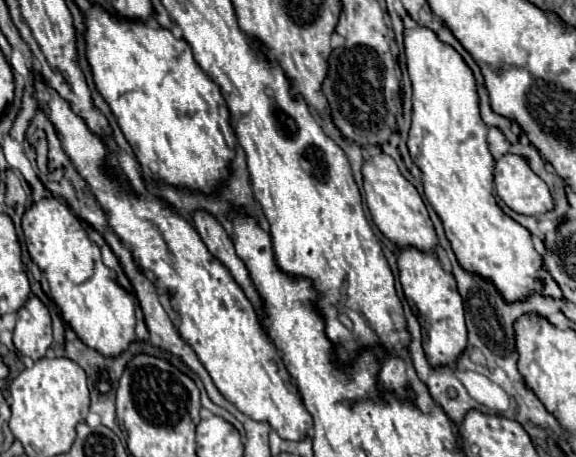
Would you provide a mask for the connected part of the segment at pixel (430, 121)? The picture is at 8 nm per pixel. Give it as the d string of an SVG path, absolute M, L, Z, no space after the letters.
M429 28L405 30L405 54L407 70L413 82L413 124L409 132L409 152L413 162L421 170L425 196L445 226L445 236L457 256L457 262L471 274L481 276L493 284L505 302L523 302L531 294L543 290L537 272L543 268L543 260L533 248L531 232L507 216L493 194L493 166L495 160L487 148L487 126L479 116L479 96L475 78L465 60L449 46L443 44Z

